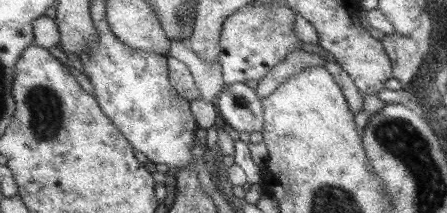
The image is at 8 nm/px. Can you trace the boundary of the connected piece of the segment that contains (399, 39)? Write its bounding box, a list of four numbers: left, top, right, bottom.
[380,33,423,85]

